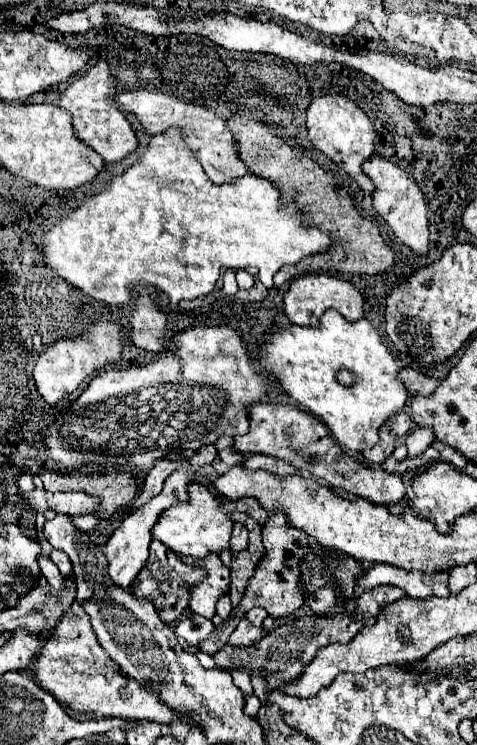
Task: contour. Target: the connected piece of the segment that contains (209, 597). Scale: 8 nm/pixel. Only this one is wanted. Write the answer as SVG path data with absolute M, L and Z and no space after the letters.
M209 554L203 560L191 560L181 558L185 564L199 564L203 568L207 568L207 576L203 582L189 586L189 594L191 594L191 602L189 608L205 618L213 618L215 616L215 604L217 600L229 592L231 580L229 580L229 568L221 562L221 558L217 554Z

